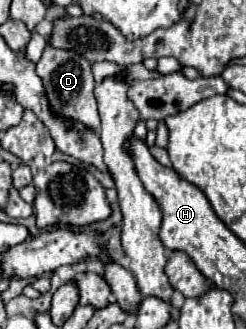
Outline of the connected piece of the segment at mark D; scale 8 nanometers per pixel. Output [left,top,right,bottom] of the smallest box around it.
[36,44,100,132]

